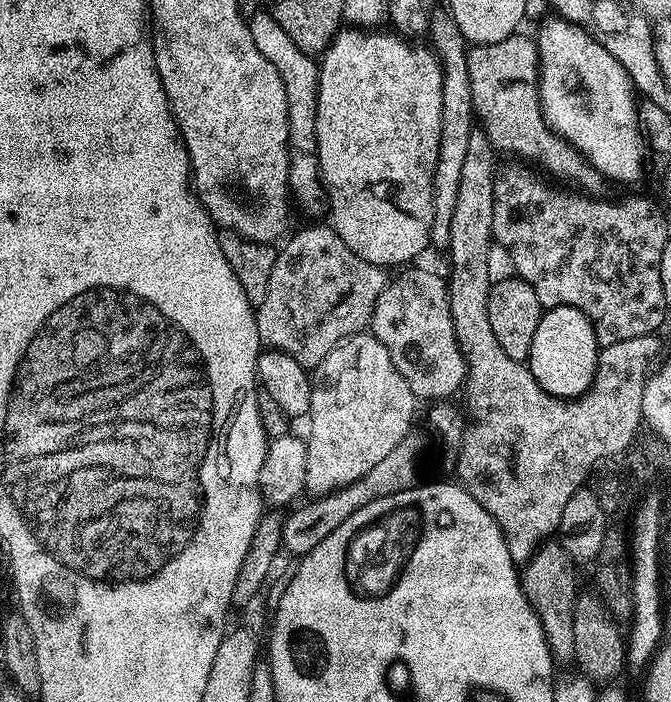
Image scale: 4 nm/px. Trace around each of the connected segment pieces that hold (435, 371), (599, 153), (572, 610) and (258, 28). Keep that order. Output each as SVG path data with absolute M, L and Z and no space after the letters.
M408 266L403 269L401 276L396 276L387 281L378 294L378 302L372 311L371 335L386 346L398 374L406 378L406 386L421 401L440 400L443 396L452 396L461 391L464 383L464 356L460 353L460 347L454 334L454 322L450 314L450 302L448 301L448 285L445 277L428 268L416 268Z
M567 18L555 19L545 19L539 25L540 33L534 36L538 53L538 107L544 112L545 124L560 139L575 148L586 164L594 171L601 172L606 179L617 180L620 184L632 184L635 180L642 179L644 159L650 156L650 149L644 138L644 129L640 126L638 93L630 74L622 66L622 62L618 62L618 58L610 54L610 50L596 41L589 29L582 28Z
M545 542L523 565L520 576L520 589L530 602L534 614L544 631L544 641L548 644L553 661L575 661L574 622L578 615L576 608L576 569L572 557L568 556L558 542Z
M260 10L256 17L251 17L248 20L248 29L254 38L254 46L258 46L262 58L270 61L282 78L282 86L286 90L286 102L288 103L289 133L315 133L316 99L320 81L320 69L317 61L296 45L294 38L290 38L290 34L286 34L286 30L282 30L282 26L278 26L278 22L274 22L274 18L267 10Z

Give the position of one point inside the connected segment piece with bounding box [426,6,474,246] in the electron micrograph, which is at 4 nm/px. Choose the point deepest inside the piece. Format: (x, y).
(449, 46)

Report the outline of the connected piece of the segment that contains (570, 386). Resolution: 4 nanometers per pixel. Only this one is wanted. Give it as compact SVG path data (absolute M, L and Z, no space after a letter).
M558 306L541 315L526 363L542 390L555 396L575 398L592 387L597 351L596 331L586 314L582 314L582 310L574 310L574 306Z

